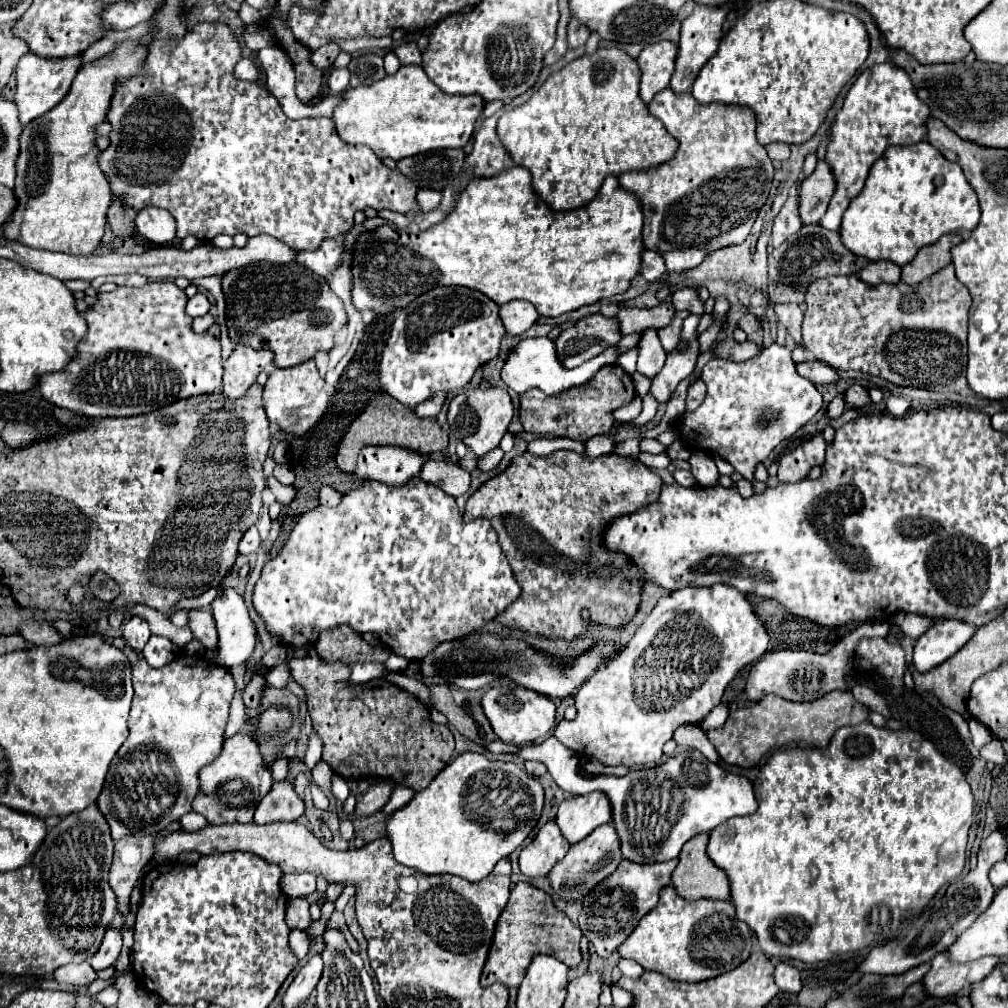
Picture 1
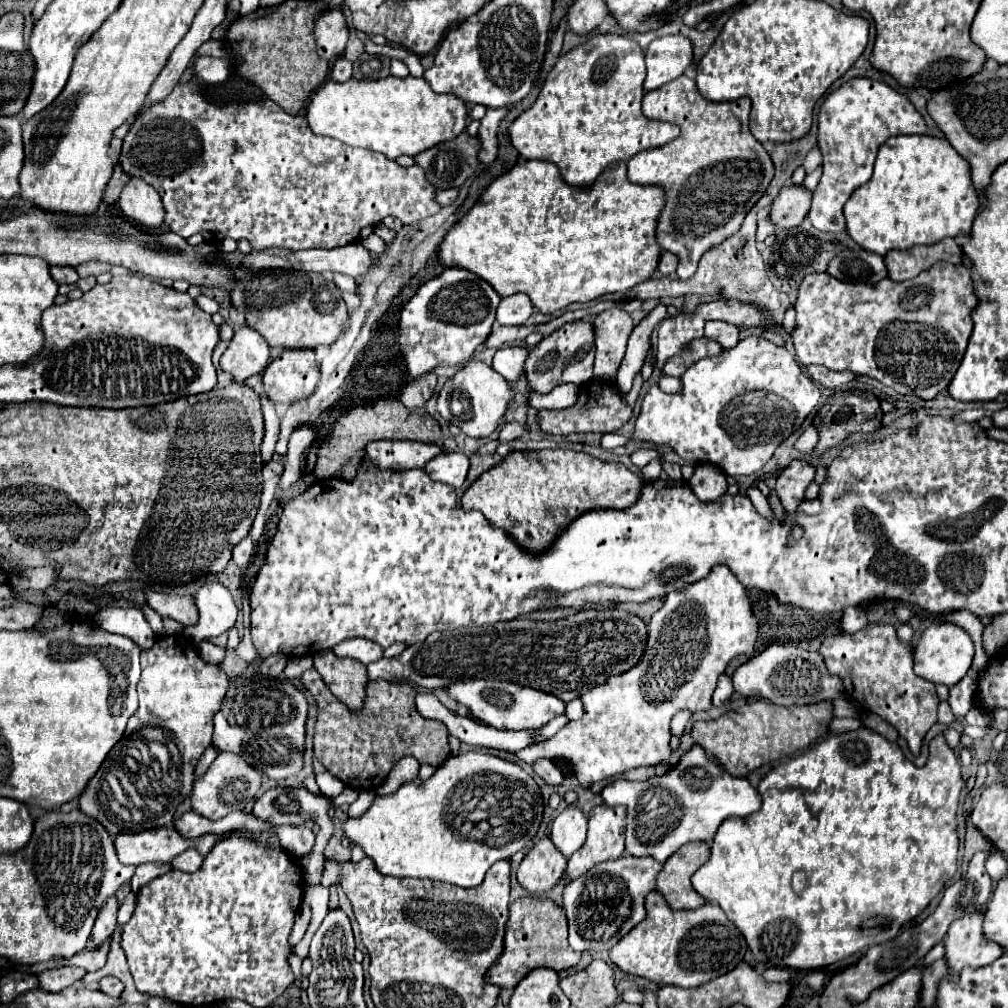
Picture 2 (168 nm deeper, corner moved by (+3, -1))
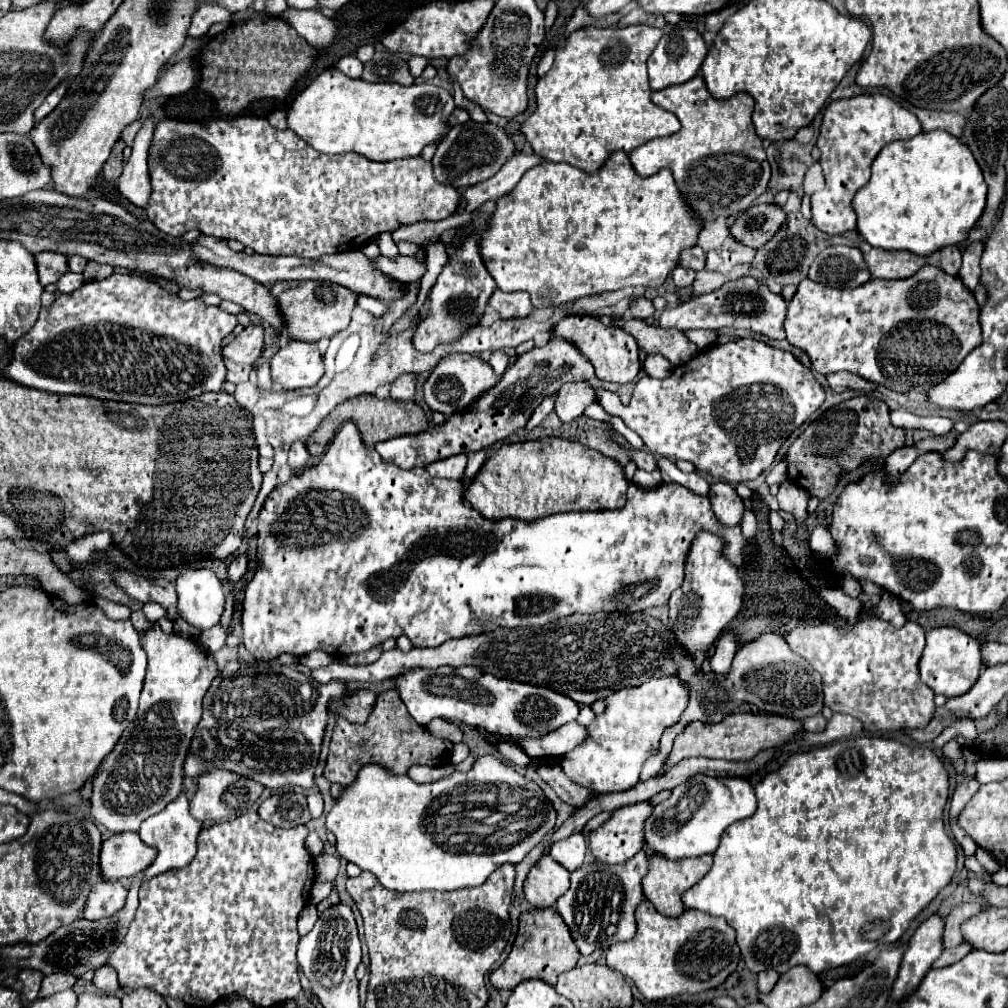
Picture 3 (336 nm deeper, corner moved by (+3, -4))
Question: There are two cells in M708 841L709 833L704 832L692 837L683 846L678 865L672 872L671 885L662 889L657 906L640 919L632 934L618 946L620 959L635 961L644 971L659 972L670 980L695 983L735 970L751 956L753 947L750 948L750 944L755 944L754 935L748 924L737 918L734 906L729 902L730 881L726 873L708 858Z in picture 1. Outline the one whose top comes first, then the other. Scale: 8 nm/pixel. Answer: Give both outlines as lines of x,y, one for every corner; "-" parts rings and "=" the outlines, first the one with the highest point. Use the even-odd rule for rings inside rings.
700,833
688,840
680,852
671,886
684,900
729,900
730,881
726,873
708,858
708,841
709,833
=
671,885
665,886
659,893
658,904
644,915
636,925
636,929
620,944
617,952
621,958
630,959
640,964
644,971
659,972
670,980
695,983
703,982
735,970
751,956
755,944
754,935
748,924
736,916
734,906
729,900
700,899
695,901
680,898

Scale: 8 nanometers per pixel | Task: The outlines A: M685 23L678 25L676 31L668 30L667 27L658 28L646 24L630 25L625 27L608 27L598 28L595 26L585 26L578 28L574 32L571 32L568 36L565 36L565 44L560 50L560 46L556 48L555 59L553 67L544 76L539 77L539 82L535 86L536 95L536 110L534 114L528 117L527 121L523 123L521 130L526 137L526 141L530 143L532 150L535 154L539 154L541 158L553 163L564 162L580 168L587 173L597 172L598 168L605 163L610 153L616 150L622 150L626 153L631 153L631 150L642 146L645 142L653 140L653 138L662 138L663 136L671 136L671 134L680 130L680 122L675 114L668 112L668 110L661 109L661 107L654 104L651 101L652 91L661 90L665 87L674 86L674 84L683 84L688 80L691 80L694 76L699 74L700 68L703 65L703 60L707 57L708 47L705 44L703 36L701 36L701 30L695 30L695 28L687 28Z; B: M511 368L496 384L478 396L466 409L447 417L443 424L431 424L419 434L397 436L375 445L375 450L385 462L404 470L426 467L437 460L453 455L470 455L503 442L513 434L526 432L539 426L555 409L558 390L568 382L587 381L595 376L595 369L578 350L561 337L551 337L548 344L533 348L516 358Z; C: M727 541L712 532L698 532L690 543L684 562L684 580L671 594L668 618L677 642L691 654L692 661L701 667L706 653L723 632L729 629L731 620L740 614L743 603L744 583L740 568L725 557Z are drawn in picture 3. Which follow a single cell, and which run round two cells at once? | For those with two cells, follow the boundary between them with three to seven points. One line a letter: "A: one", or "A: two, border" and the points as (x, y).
A: two, border (667, 29), (646, 59), (648, 83), (652, 90)
B: two, border (557, 393), (550, 393), (534, 408), (531, 417), (524, 425), (523, 431)
C: one

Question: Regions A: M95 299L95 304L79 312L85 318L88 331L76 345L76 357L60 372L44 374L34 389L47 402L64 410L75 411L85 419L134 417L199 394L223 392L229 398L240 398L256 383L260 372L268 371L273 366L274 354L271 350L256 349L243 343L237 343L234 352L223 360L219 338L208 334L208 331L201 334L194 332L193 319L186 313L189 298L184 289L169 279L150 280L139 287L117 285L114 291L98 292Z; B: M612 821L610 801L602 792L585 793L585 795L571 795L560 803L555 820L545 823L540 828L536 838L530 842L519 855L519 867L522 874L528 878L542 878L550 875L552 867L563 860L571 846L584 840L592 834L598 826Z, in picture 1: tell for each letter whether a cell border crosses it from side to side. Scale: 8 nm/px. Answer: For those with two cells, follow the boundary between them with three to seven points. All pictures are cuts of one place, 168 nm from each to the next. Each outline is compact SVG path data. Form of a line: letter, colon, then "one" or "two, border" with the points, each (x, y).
A: two, border (223, 360), (221, 388), (223, 391)
B: two, border (555, 820), (559, 831), (570, 844)

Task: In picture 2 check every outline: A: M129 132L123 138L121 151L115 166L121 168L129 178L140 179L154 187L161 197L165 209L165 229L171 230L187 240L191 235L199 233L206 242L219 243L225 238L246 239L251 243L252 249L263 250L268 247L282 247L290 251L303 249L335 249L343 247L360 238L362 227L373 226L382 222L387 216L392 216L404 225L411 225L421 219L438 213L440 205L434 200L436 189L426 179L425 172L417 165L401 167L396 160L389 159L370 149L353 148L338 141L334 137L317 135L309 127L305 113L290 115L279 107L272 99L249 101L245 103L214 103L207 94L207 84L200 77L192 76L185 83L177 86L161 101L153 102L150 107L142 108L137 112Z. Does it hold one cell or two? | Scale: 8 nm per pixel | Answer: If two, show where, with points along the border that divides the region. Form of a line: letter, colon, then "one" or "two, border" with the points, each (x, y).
A: one

